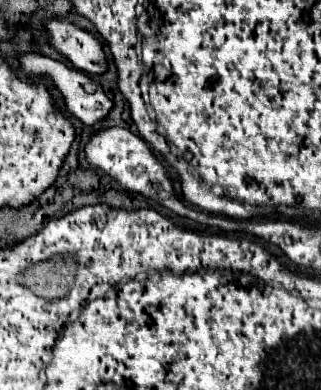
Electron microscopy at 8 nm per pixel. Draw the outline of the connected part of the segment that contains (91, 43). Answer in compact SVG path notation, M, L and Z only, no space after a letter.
M50 20L44 28L50 36L50 44L60 50L78 70L88 74L104 74L108 70L104 44L96 36L60 20Z

